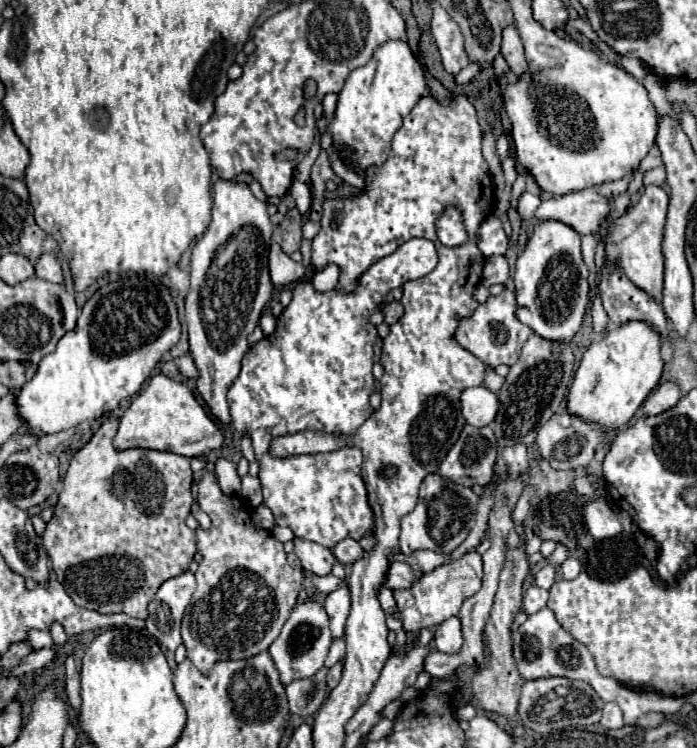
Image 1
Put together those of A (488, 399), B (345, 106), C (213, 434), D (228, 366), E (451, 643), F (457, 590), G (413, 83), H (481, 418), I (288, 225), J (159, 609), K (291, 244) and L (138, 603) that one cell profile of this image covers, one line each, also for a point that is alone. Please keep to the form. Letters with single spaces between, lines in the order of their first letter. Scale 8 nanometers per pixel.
A H
B G
C
D
E
F
I K
J
L

